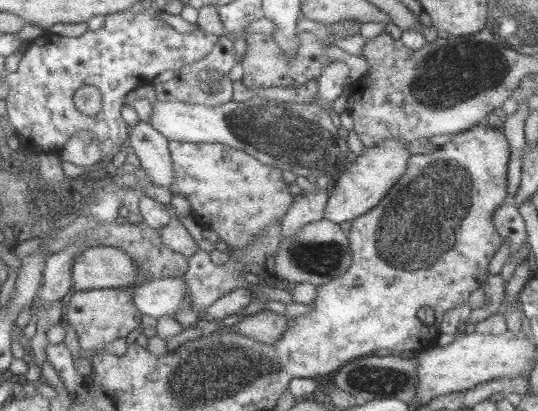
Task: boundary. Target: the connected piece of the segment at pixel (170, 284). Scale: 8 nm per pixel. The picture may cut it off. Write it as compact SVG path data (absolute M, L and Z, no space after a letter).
M163 277L147 280L138 287L134 287L134 304L142 314L157 318L173 315L181 309L181 304L189 300L187 297L189 282L186 278Z

